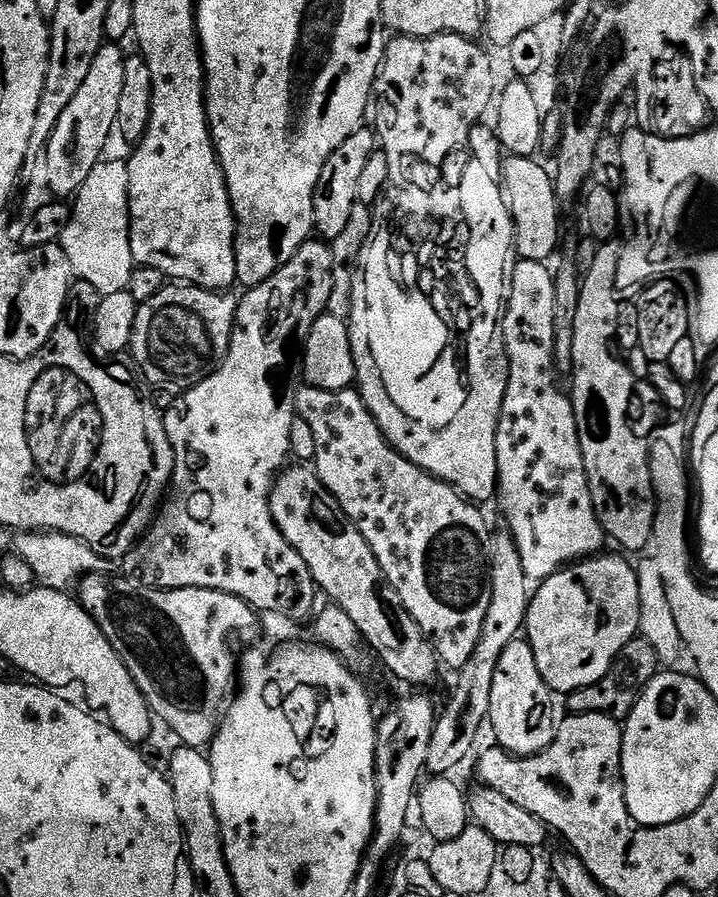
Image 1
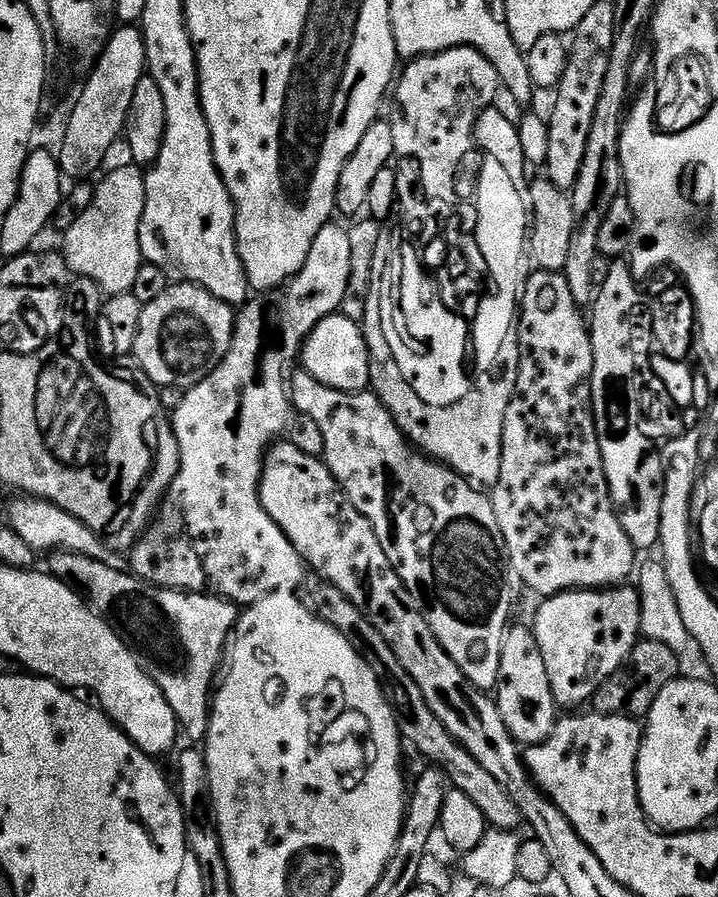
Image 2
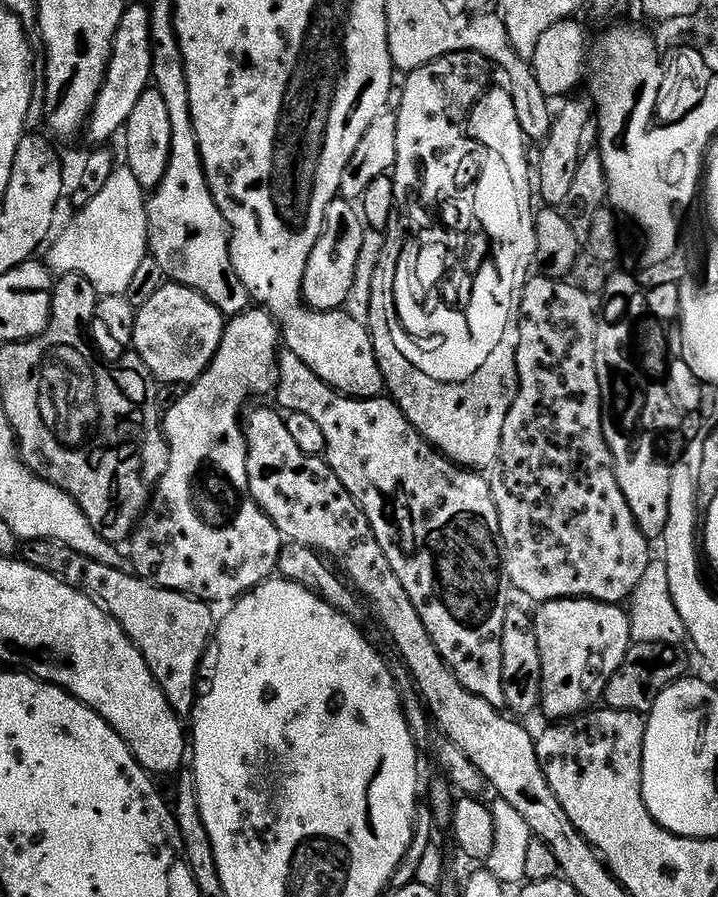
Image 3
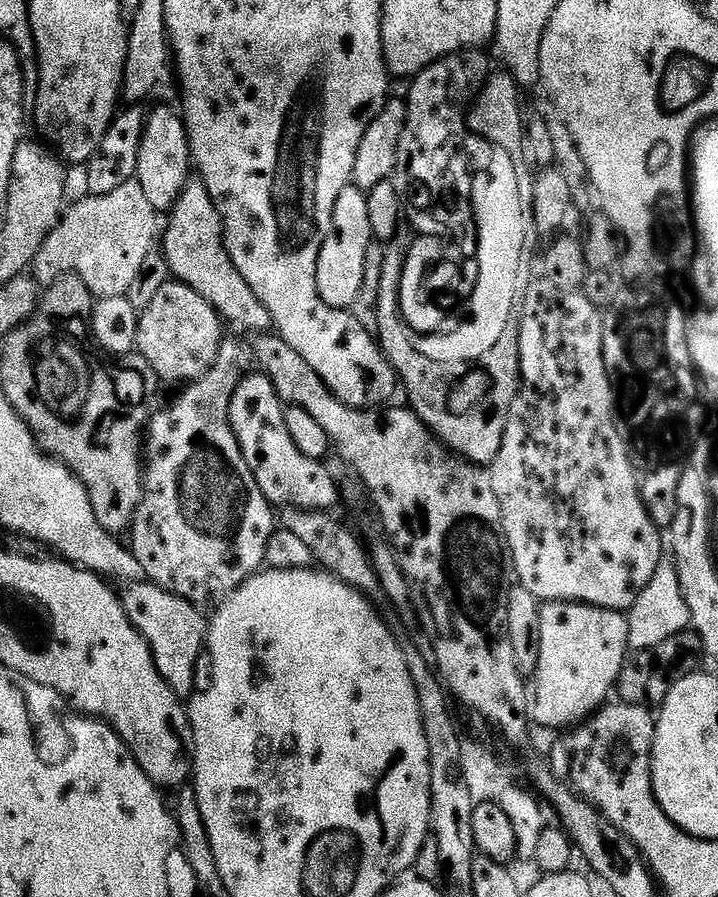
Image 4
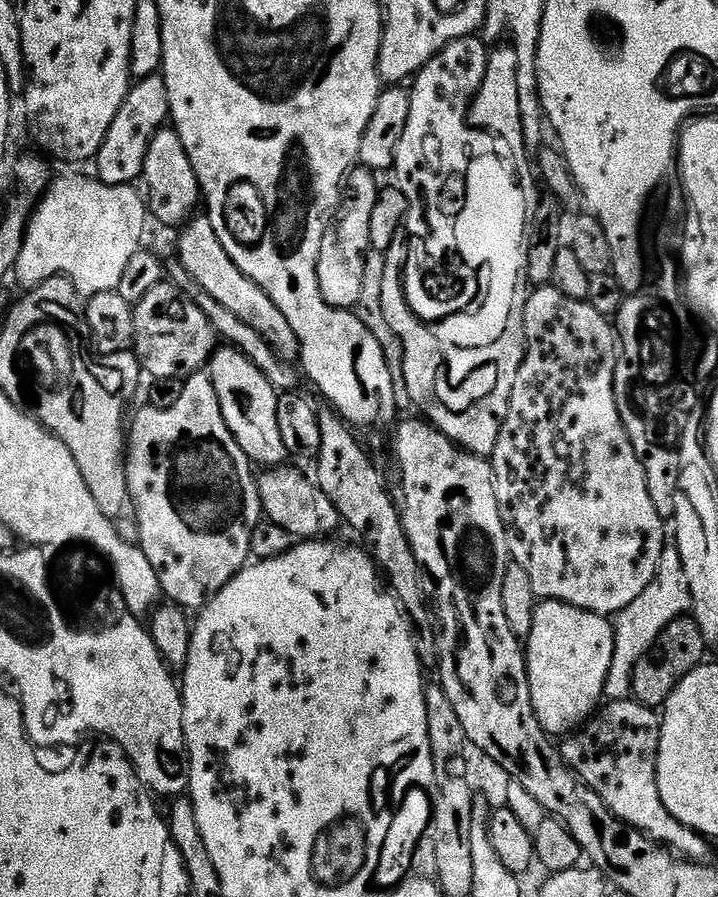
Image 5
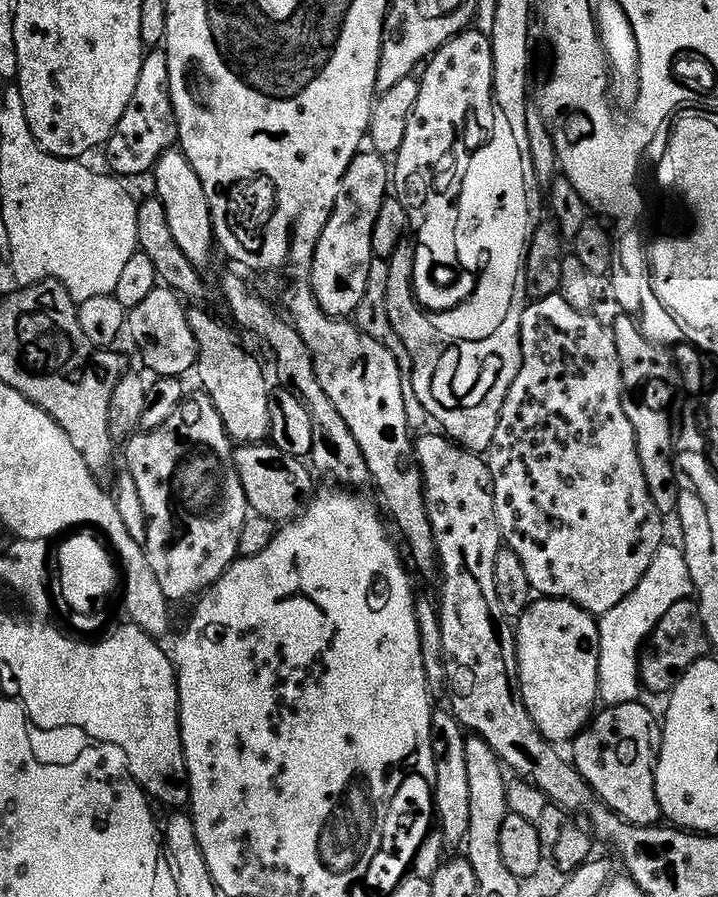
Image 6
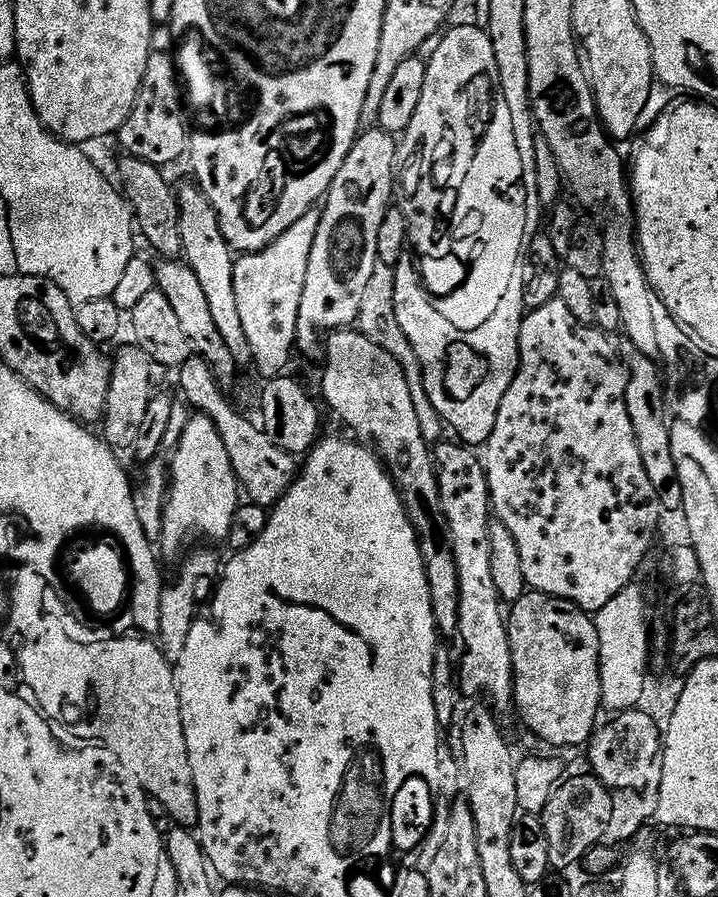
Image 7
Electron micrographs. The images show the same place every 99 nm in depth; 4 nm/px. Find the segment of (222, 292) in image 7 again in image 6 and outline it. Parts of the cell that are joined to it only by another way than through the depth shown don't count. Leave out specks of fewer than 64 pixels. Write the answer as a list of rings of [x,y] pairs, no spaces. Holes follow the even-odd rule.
[[[173,150],[162,154],[162,158],[154,169],[156,176],[155,199],[166,206],[166,219],[170,222],[170,230],[174,233],[174,242],[178,242],[182,254],[190,258],[194,267],[207,270],[212,264],[212,248],[217,247],[216,231],[212,225],[212,207],[206,198],[206,190],[202,190],[202,178],[194,174],[194,166],[184,157],[184,153]]]

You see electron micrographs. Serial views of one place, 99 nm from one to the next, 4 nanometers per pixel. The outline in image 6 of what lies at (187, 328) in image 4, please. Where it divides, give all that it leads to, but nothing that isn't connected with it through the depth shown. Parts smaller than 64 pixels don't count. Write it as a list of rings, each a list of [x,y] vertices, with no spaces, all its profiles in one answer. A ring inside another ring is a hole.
[[[158,286],[154,291],[141,302],[139,306],[131,309],[126,316],[126,328],[132,332],[132,340],[136,343],[136,348],[140,351],[140,356],[144,359],[144,364],[150,371],[156,372],[157,377],[179,376],[187,377],[187,372],[191,373],[195,369],[198,354],[198,346],[194,338],[194,330],[190,330],[188,321],[188,308],[185,301],[177,296],[171,288],[167,286]]]

